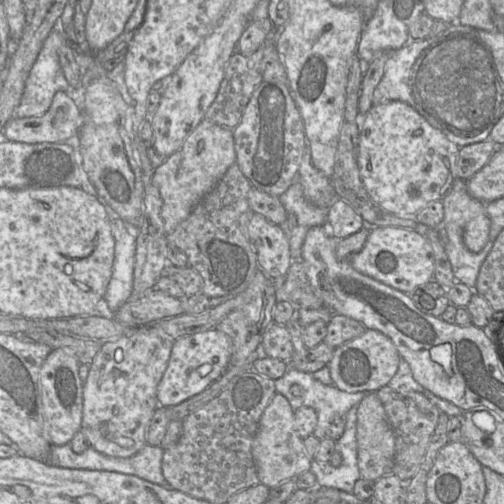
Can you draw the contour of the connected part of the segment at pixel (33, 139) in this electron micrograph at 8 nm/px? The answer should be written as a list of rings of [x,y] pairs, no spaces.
[[[58,91],[43,116],[11,118],[2,138],[28,144],[64,142],[78,136],[82,122],[83,113],[74,100],[66,92]]]

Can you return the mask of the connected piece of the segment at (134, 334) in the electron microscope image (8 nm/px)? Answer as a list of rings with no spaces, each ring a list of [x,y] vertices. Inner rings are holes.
[[[151,324],[132,329],[128,334],[115,340],[102,342],[95,355],[87,380],[83,386],[83,409],[81,429],[90,446],[110,457],[128,458],[136,454],[146,444],[146,430],[154,411],[158,407],[157,386],[167,368],[175,339],[168,336],[158,326]],[[121,349],[123,358],[116,362],[114,354]]]

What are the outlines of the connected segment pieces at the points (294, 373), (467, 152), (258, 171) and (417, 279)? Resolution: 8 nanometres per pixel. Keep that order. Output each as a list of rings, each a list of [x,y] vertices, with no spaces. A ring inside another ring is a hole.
[[[291,367],[281,378],[274,381],[277,393],[285,396],[294,412],[302,406],[311,407],[316,411],[318,415],[318,423],[313,435],[319,440],[326,437],[328,427],[336,418],[344,417],[353,406],[358,405],[361,400],[370,393],[370,391],[346,392],[340,390],[334,384],[323,384],[317,380],[312,373],[302,372]],[[294,384],[299,384],[303,387],[304,393],[302,396],[294,396],[291,393],[290,388]]]
[[[492,140],[461,147],[457,160],[457,177],[468,180],[482,169],[500,148],[501,144]]]
[[[262,81],[250,97],[241,120],[233,128],[235,163],[253,187],[273,196],[284,193],[297,180],[299,165],[306,146],[306,135],[302,116],[291,97],[286,82]]]
[[[372,227],[363,249],[350,263],[358,272],[405,293],[413,292],[434,278],[434,252],[429,240],[422,233],[406,228]]]

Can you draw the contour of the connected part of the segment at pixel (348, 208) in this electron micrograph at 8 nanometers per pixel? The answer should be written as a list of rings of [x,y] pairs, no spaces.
[[[337,198],[328,208],[327,221],[332,227],[332,235],[337,239],[347,238],[365,227],[362,216],[345,200]]]

